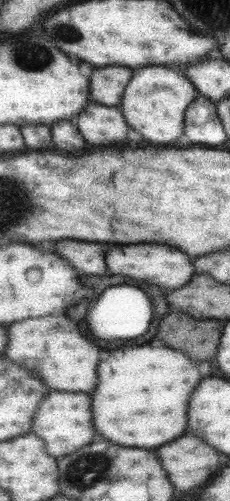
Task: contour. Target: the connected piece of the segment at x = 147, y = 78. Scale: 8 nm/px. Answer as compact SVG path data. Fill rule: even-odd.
M165 65L145 66L132 70L130 82L123 89L118 109L136 138L170 146L183 132L183 112L193 99L195 87L181 70Z

